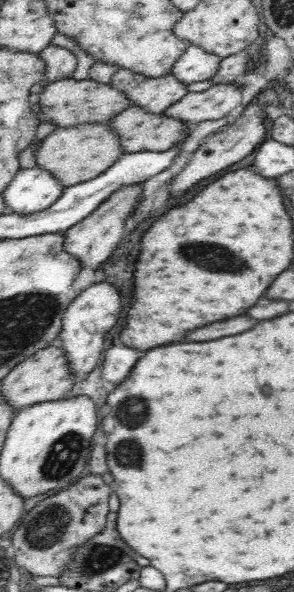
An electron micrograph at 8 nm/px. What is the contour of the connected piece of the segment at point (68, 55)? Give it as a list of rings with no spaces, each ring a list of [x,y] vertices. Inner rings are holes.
[[[50,44],[39,56],[46,62],[45,83],[72,78],[78,61],[76,55],[67,48]]]

